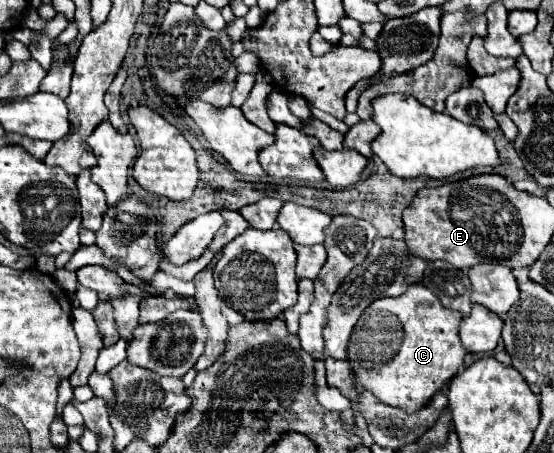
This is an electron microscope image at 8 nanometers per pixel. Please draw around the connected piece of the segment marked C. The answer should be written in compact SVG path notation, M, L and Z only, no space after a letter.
M412 284L402 296L374 300L356 322L348 344L348 360L356 368L356 384L360 384L362 392L374 392L384 404L416 412L464 364L466 348L458 336L460 324L462 314L444 308L422 284Z

